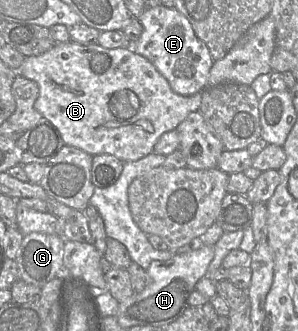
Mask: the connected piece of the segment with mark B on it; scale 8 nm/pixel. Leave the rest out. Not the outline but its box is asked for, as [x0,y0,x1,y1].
[16,43,202,162]

